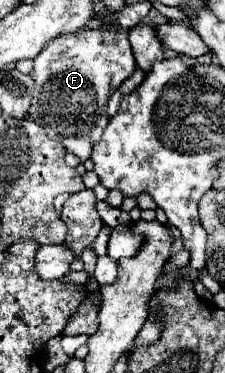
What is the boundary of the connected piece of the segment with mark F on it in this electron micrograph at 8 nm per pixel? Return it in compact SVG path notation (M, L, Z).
M123 27L81 29L75 35L59 35L47 41L29 73L35 81L29 117L39 123L51 139L63 143L67 151L85 161L91 157L91 147L101 139L109 123L107 99L135 69L137 63L127 39L127 29Z

